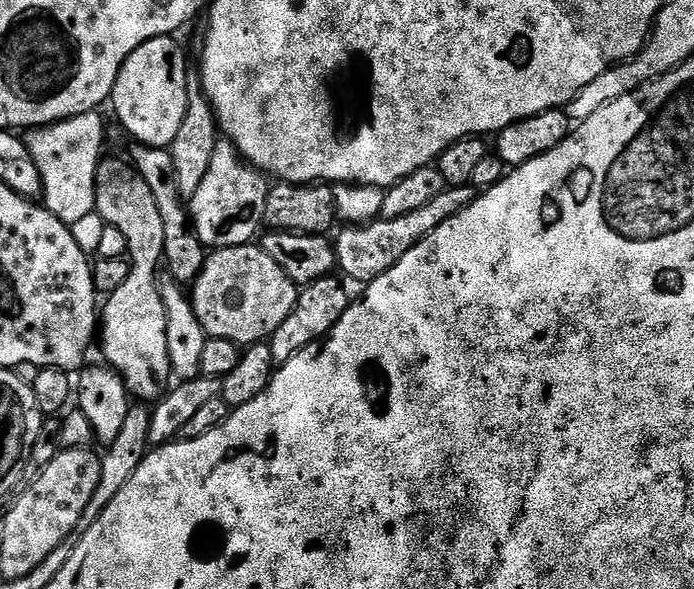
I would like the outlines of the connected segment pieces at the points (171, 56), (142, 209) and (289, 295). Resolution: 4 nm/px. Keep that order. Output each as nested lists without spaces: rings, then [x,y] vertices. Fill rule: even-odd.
[[[175,35],[150,38],[150,42],[142,42],[130,58],[120,68],[116,85],[110,97],[110,108],[116,111],[120,124],[133,137],[137,144],[145,144],[147,148],[171,149],[174,137],[182,126],[182,118],[186,118],[188,109],[188,60],[184,57],[184,48],[176,41]]]
[[[101,159],[96,174],[96,215],[100,216],[109,228],[122,230],[122,238],[126,238],[128,247],[127,259],[132,265],[130,274],[126,274],[126,282],[118,286],[102,304],[102,323],[98,328],[98,344],[104,347],[103,359],[107,367],[113,368],[124,380],[129,393],[137,401],[155,402],[169,391],[168,379],[174,376],[170,350],[168,349],[168,319],[166,306],[160,293],[160,284],[156,280],[156,271],[161,271],[166,246],[166,230],[162,227],[162,214],[158,214],[158,205],[154,202],[154,194],[150,186],[136,173],[131,163],[120,160]]]
[[[255,243],[237,248],[217,248],[205,259],[198,278],[190,286],[192,309],[211,338],[226,338],[247,346],[267,341],[294,310],[298,286]]]

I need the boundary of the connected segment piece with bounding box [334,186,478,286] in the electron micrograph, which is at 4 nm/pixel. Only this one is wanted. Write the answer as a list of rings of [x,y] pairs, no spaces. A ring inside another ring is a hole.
[[[448,186],[442,194],[438,194],[438,198],[426,202],[426,206],[421,206],[419,210],[410,210],[410,214],[402,214],[402,218],[381,218],[371,220],[368,224],[341,227],[334,236],[339,271],[349,281],[357,280],[360,286],[371,284],[373,280],[386,274],[390,266],[399,262],[406,250],[422,242],[422,238],[426,238],[435,228],[442,226],[442,222],[454,218],[454,214],[470,206],[477,195],[477,189],[471,186]]]

